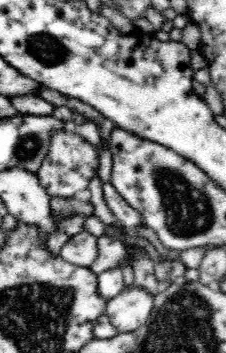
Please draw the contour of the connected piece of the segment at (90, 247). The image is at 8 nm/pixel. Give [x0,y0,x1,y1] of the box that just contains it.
[60,230,98,267]

